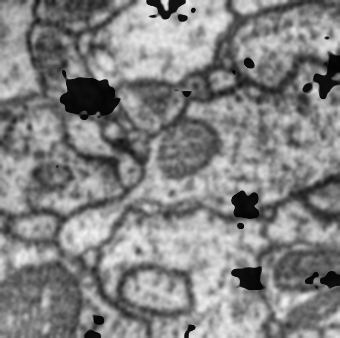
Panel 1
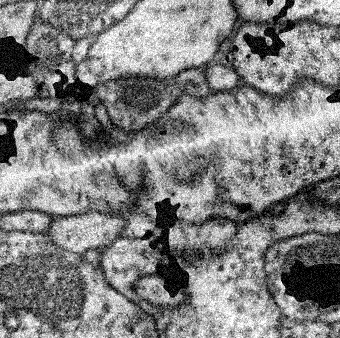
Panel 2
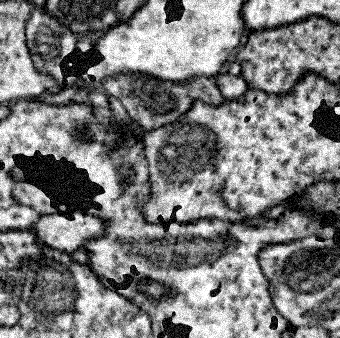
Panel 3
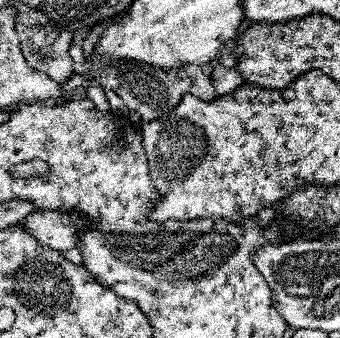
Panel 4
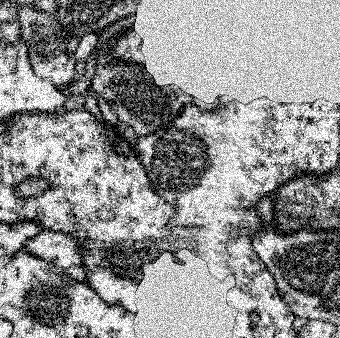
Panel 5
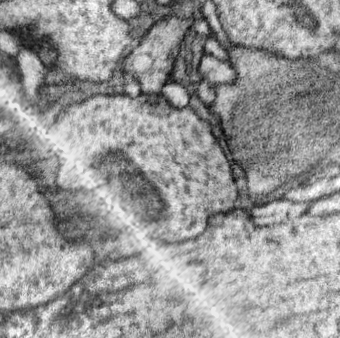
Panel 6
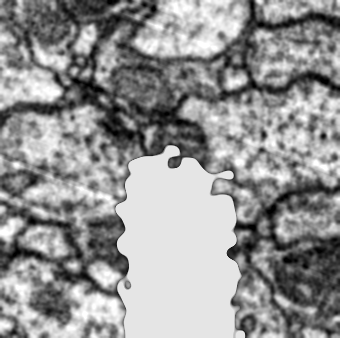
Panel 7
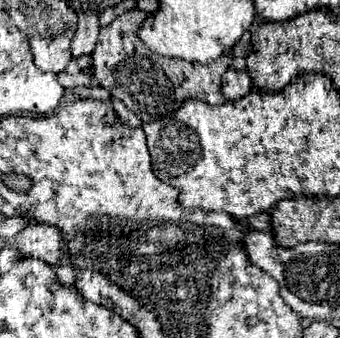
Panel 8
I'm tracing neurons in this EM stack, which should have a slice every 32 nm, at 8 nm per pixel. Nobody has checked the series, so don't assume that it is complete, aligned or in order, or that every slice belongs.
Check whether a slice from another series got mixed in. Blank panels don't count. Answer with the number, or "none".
6

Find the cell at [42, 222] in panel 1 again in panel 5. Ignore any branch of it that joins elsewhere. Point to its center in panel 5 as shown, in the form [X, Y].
[10, 236]

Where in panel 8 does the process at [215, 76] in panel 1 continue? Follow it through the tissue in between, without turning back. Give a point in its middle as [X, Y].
[235, 85]

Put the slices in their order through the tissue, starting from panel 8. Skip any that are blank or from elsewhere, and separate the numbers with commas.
8, 7, 5, 4, 3, 2, 1

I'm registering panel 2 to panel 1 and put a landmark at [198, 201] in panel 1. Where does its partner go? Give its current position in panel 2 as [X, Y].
[208, 207]

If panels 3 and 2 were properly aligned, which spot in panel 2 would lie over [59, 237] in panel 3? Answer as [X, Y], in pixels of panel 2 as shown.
[66, 240]

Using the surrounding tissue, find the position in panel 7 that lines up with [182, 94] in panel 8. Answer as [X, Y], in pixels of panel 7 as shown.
[181, 92]

